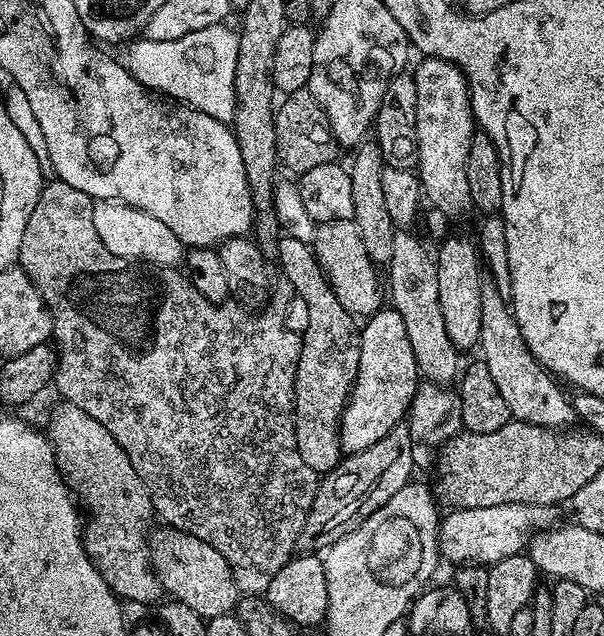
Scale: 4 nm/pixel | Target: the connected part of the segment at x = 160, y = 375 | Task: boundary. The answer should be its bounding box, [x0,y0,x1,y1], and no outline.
[17,180,320,595]

